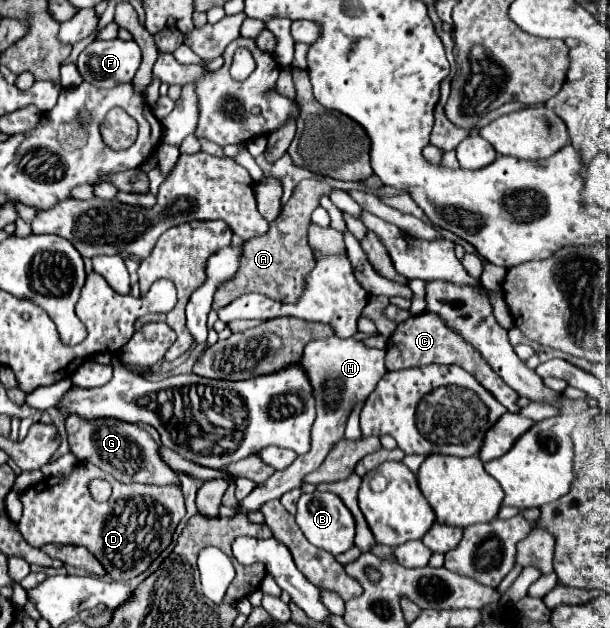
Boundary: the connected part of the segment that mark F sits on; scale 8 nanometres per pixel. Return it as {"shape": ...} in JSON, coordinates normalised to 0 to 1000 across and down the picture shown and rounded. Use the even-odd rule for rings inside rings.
{"shape":[[[154,64],[144,70],[128,96],[128,115],[138,131],[157,140],[187,140],[220,124],[233,99],[230,73],[220,64]]]}

